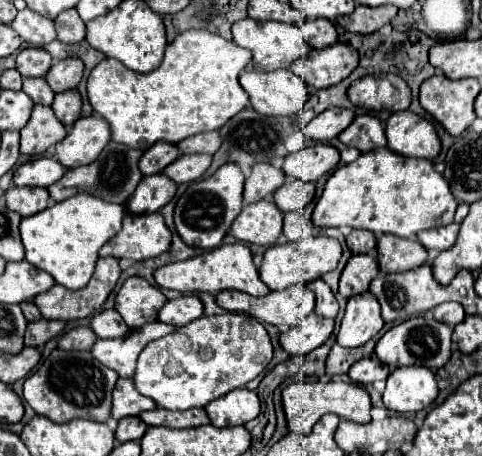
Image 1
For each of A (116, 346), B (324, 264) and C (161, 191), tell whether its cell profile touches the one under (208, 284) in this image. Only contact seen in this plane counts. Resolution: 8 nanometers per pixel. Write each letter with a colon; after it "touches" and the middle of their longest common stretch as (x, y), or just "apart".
A: apart
B: touches (262, 280)
C: apart

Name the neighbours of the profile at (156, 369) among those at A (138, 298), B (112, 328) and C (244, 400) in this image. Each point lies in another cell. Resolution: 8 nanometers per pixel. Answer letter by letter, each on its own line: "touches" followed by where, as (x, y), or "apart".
A: apart
B: apart
C: touches (225, 394)

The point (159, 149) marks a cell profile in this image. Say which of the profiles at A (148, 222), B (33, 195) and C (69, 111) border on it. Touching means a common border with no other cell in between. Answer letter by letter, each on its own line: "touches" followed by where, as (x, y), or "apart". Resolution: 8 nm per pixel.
A: apart
B: apart
C: apart

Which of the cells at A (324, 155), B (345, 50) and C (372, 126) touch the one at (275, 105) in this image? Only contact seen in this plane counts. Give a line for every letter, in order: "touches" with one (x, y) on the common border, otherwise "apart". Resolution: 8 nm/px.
A: apart
B: touches (298, 76)
C: apart

